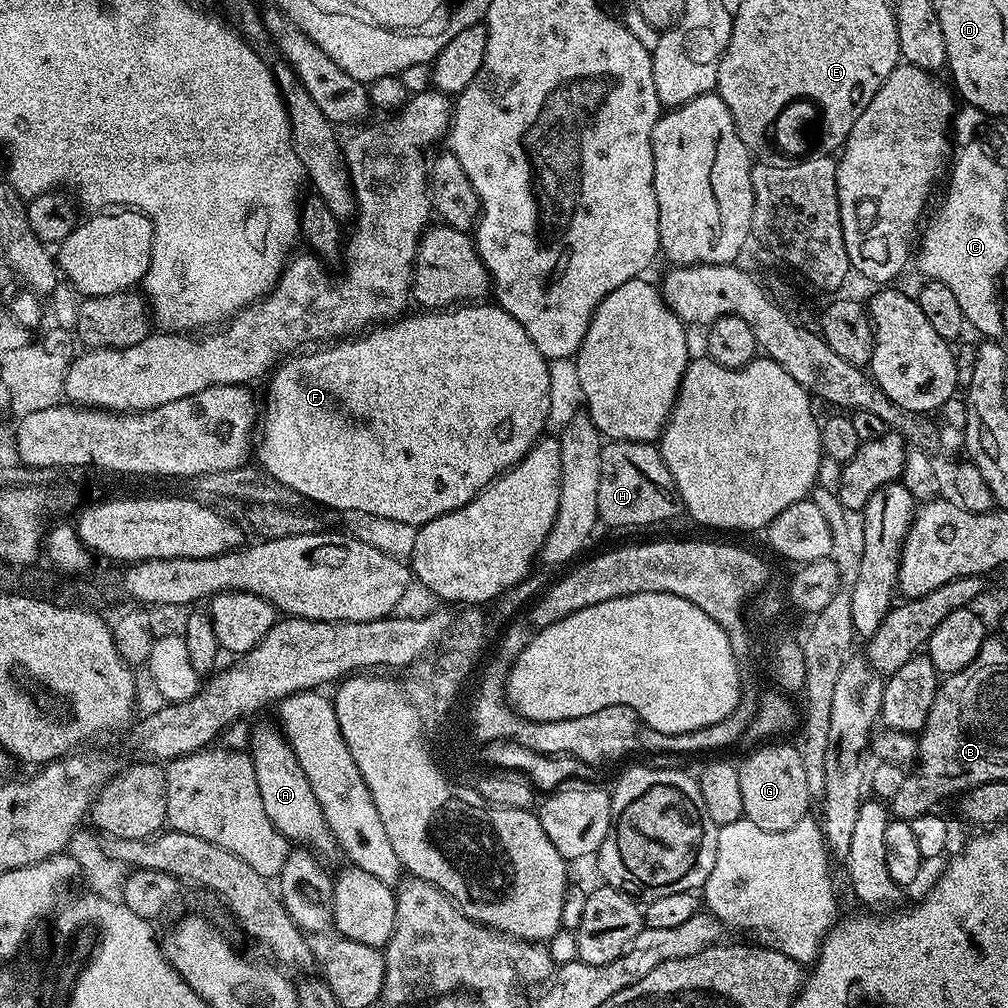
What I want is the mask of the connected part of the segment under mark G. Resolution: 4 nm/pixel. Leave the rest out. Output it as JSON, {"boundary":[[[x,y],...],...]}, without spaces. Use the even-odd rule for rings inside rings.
{"boundary":[[[764,742],[738,764],[738,787],[742,789],[743,819],[754,822],[762,830],[790,830],[809,815],[805,767],[792,742]]]}

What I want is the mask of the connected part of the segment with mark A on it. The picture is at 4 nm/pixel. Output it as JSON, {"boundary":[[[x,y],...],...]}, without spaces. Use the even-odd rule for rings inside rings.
{"boundary":[[[275,723],[272,724],[260,724],[253,730],[250,748],[263,809],[274,826],[293,845],[311,848],[313,852],[327,858],[332,851],[337,851],[336,838],[328,828],[322,806],[318,806],[318,798],[314,798],[314,790],[310,790],[310,782],[302,766],[298,766],[298,758],[289,746],[288,739]]]}

